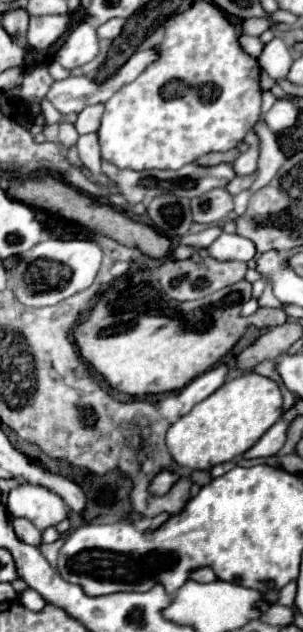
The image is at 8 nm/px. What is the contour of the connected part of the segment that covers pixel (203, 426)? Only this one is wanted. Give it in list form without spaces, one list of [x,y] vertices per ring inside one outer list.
[[[245,372],[225,382],[209,398],[195,404],[189,414],[171,424],[167,430],[167,448],[181,468],[211,470],[213,466],[247,452],[281,418],[281,414],[283,396],[279,384],[267,376]]]

